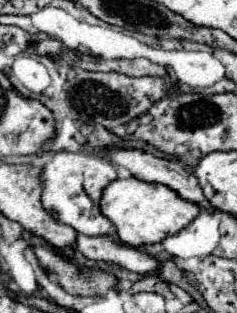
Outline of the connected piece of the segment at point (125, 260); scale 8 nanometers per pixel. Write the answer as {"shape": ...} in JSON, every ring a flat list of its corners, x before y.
{"shape":[[79,233,77,235,77,251,81,251,87,259,115,263,115,265,121,265,139,275,155,273,161,267,157,257,149,255,147,251,123,245,123,243,115,243,111,235,85,237]]}

